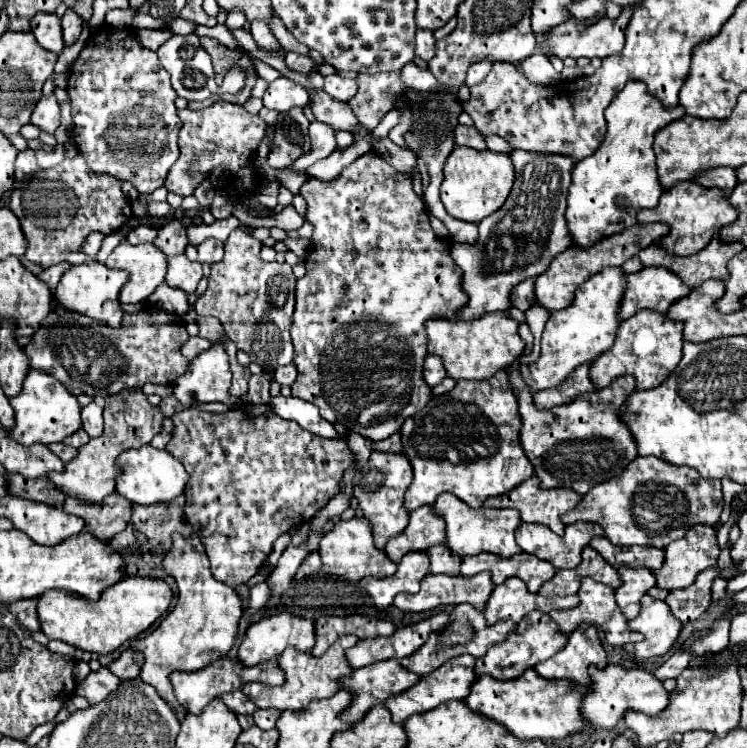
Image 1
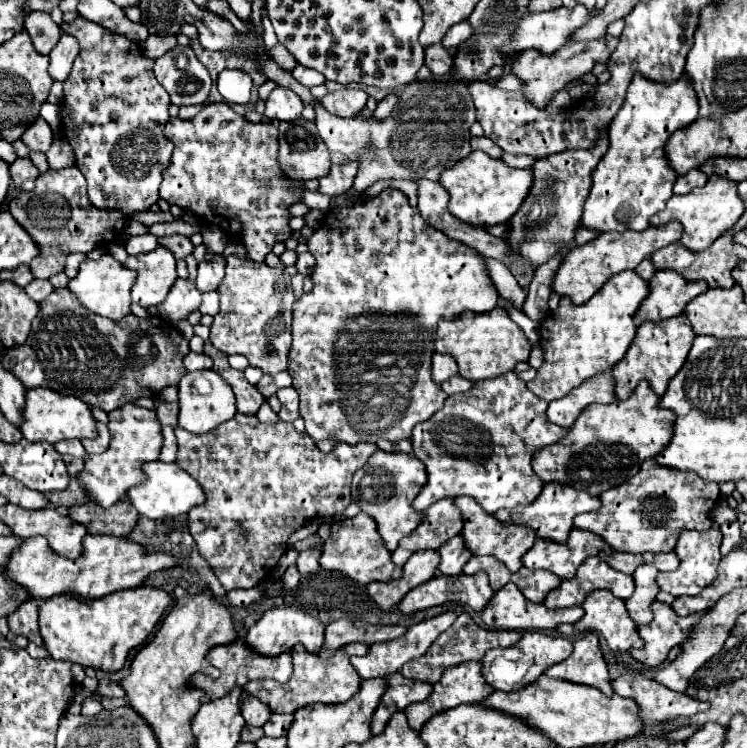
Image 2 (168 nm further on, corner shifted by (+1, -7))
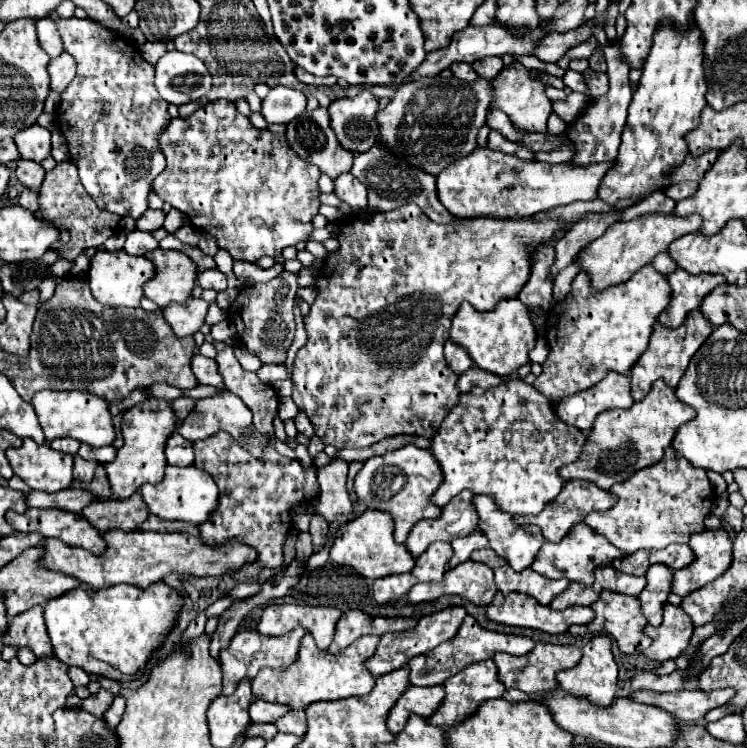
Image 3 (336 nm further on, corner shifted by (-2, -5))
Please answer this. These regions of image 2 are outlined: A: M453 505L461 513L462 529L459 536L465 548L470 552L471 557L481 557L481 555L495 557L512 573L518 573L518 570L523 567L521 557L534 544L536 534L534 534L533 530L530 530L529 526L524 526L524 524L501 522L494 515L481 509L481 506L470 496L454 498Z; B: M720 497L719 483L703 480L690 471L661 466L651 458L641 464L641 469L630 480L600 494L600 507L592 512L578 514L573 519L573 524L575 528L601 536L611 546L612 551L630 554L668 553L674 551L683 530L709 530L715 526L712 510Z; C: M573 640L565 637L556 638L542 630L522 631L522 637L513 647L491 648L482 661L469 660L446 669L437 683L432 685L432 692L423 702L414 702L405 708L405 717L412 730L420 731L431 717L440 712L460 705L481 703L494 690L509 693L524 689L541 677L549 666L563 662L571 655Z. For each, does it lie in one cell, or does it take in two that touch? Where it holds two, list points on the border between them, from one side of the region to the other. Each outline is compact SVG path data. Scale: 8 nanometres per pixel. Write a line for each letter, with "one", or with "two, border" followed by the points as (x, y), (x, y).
A: one
B: one
C: two, border (482, 661), (481, 676), (494, 689)

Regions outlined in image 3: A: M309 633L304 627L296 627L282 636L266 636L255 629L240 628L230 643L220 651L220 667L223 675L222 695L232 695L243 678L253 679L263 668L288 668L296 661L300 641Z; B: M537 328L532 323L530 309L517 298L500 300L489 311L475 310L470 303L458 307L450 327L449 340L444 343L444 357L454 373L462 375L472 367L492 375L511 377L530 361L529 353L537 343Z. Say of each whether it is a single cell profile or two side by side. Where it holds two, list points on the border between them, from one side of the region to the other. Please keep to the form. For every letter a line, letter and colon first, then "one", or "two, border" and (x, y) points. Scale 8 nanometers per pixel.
A: one
B: two, border (449, 340), (451, 339), (457, 343), (467, 353), (475, 366)

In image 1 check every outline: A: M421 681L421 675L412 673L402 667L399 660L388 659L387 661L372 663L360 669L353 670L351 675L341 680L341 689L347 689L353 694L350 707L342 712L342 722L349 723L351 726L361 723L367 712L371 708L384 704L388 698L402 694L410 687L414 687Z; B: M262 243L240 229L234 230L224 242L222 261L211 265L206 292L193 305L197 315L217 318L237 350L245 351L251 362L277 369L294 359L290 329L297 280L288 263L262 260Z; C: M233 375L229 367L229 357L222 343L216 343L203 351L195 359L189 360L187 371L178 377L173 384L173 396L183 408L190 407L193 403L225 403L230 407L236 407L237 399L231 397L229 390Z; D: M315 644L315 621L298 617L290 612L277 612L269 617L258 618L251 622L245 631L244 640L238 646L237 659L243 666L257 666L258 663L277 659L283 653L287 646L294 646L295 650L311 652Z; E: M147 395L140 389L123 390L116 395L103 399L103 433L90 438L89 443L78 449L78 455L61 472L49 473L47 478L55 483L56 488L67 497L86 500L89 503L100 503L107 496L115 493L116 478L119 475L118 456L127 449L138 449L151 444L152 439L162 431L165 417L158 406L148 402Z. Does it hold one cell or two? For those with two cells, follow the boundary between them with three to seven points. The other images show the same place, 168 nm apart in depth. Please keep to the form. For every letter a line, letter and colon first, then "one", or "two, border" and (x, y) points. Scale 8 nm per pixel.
A: one
B: one
C: one
D: one
E: one

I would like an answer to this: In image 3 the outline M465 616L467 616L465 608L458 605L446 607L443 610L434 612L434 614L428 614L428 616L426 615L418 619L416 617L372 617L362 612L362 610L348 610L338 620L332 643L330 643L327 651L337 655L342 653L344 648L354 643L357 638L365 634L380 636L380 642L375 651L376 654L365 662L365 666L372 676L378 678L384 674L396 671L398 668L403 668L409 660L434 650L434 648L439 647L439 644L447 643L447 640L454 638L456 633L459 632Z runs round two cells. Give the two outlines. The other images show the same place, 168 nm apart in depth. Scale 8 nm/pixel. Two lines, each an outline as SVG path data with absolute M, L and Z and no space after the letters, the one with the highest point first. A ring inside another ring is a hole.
M458 605L450 606L434 612L434 614L432 613L428 614L428 616L418 618L418 625L413 630L382 635L375 651L376 654L365 662L366 668L376 678L396 671L398 668L403 668L409 660L415 659L418 655L430 652L434 648L439 647L439 644L447 643L447 640L454 638L456 633L459 632L465 616L467 616L467 613L464 607Z
M348 610L343 613L335 626L335 634L330 643L328 652L337 655L342 653L344 648L354 643L357 638L365 634L375 634L382 637L387 633L398 633L413 630L418 625L416 617L389 618L384 616L369 616L362 610Z

